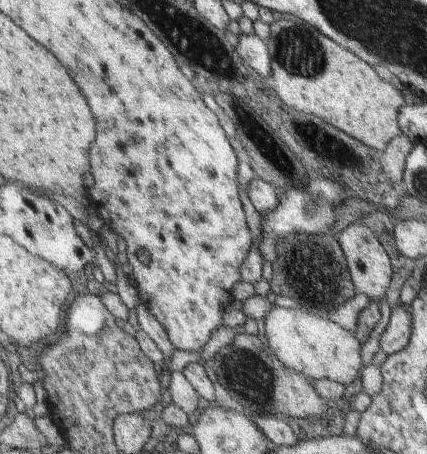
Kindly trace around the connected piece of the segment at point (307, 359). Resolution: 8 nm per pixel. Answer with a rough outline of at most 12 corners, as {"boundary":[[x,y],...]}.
{"boundary":[[274,305],[264,335],[276,359],[344,387],[358,341],[320,314]]}

